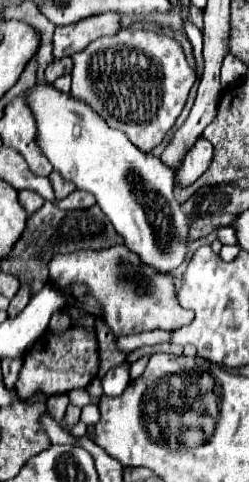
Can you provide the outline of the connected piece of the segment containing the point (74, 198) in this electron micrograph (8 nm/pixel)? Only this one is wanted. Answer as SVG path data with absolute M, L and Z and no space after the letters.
M73 191L65 199L57 201L57 207L61 207L63 211L69 211L69 209L89 209L93 205L95 205L95 199L87 191Z

